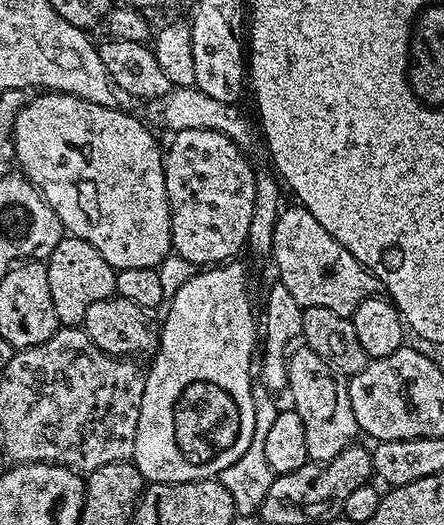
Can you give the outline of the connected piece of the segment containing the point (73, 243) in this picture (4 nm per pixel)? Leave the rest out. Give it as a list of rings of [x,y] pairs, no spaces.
[[[72,236],[62,237],[61,243],[49,253],[47,284],[51,284],[51,300],[55,304],[57,321],[62,327],[77,328],[84,323],[87,308],[104,298],[114,297],[117,271],[87,240]]]

